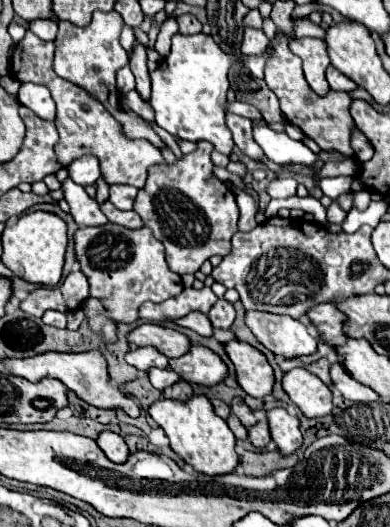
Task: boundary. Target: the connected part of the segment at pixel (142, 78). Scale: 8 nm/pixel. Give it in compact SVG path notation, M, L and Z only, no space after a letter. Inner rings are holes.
M137 43L135 49L133 49L133 55L131 55L131 61L129 61L129 67L135 75L135 89L139 91L139 95L149 101L151 97L151 81L149 81L149 69L147 69L147 49Z

